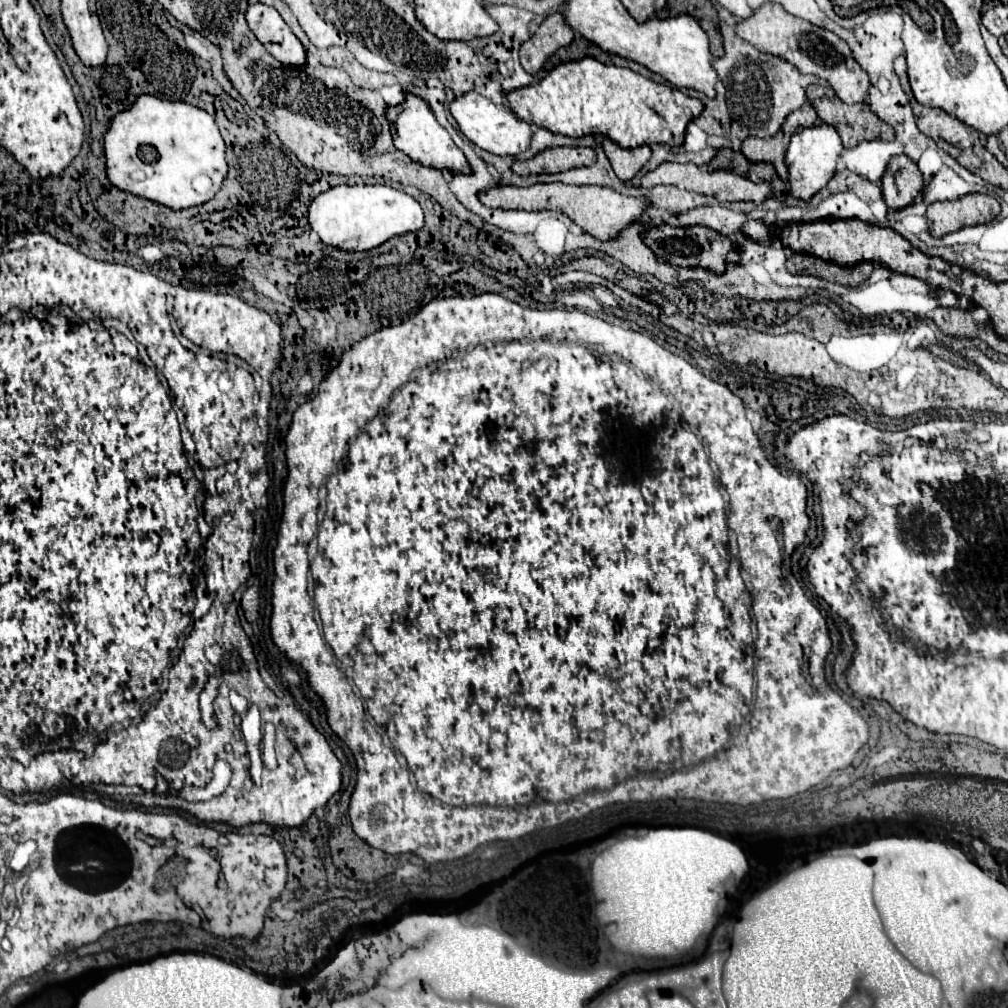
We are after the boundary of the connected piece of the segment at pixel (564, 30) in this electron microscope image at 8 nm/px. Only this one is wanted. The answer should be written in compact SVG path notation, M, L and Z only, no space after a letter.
M551 13L537 27L537 31L521 45L521 65L535 75L543 63L561 47L573 41L573 29L565 23L563 13Z

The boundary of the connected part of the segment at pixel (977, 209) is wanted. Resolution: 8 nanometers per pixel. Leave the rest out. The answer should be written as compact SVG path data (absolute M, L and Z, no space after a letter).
M969 193L955 201L937 201L927 207L929 233L933 237L947 235L965 225L989 223L999 215L999 201L993 195Z

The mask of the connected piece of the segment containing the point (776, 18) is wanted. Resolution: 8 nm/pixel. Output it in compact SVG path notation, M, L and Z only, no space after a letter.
M765 3L749 19L737 23L737 35L753 43L759 51L769 51L773 55L789 59L789 63L793 63L801 73L813 73L819 79L829 81L829 85L837 91L837 97L845 103L859 103L867 97L871 79L867 71L861 69L859 63L853 59L849 45L835 33L825 31L795 15L789 15L779 3Z

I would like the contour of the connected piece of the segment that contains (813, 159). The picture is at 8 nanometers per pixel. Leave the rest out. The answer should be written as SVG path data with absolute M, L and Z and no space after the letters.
M823 123L823 125L813 125L813 127L797 131L791 137L791 143L785 153L787 167L789 167L789 193L793 197L809 201L835 175L835 167L837 167L837 159L841 151L843 151L843 145L833 125Z

